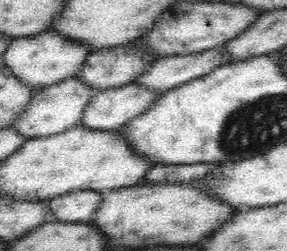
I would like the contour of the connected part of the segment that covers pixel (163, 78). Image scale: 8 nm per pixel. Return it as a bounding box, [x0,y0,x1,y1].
[132,44,230,91]

